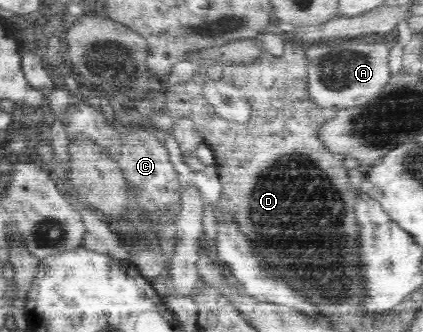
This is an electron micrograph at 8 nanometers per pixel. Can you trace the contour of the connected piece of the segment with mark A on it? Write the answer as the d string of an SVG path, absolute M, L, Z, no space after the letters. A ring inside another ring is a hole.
M366 38L341 39L307 46L305 53L308 61L309 97L319 107L333 109L357 107L371 101L383 91L393 76L388 67L389 50L383 41L367 41Z

